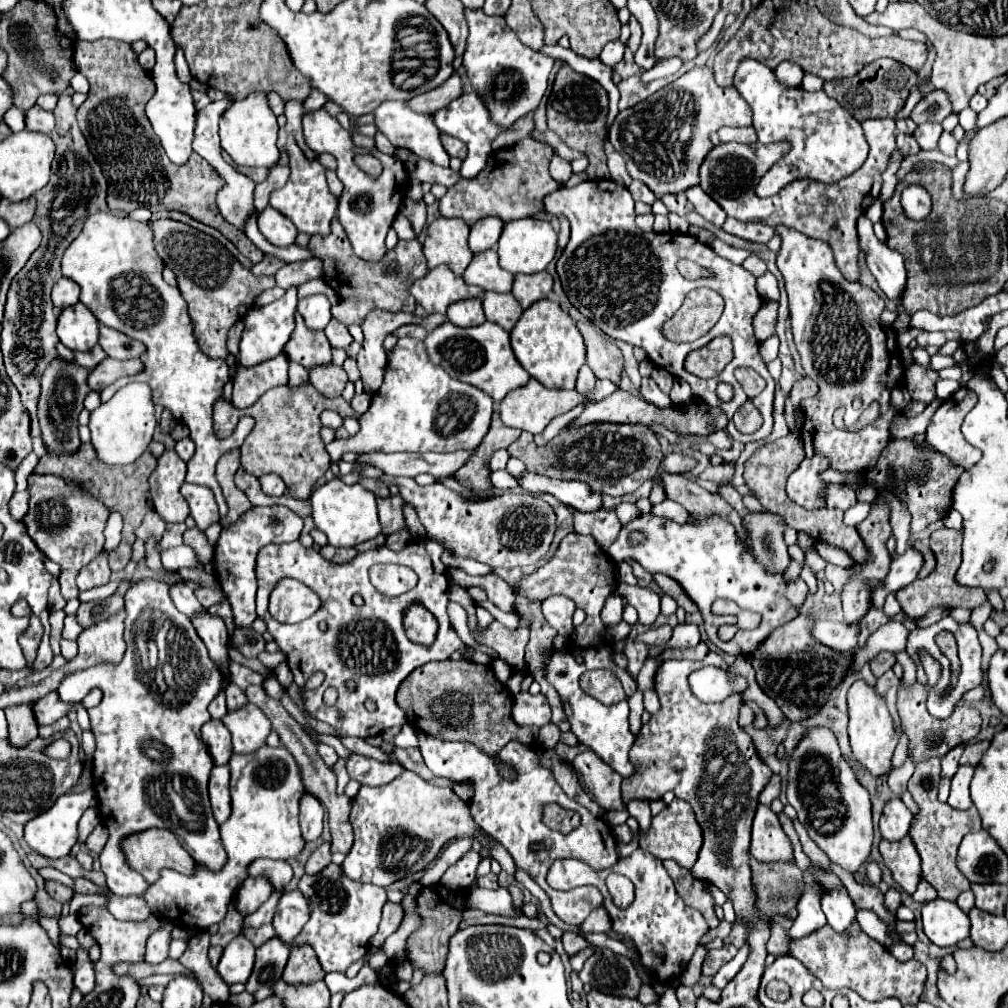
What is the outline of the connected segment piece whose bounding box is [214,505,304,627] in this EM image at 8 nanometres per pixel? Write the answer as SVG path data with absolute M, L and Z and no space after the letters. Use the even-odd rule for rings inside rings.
M272 505L272 507L254 507L244 517L240 517L232 527L228 527L220 533L218 545L214 549L216 577L232 605L236 627L240 627L240 625L251 627L257 618L255 594L258 584L256 575L254 575L254 563L256 563L258 551L264 545L274 541L286 543L298 540L302 527L304 527L304 521L294 511L290 511L284 505Z

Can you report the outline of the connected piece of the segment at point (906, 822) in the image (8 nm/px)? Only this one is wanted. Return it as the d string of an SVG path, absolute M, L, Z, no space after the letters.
M900 797L890 799L890 803L886 803L882 819L880 819L882 837L888 841L900 841L902 837L908 835L910 825L912 825L910 809L902 803Z

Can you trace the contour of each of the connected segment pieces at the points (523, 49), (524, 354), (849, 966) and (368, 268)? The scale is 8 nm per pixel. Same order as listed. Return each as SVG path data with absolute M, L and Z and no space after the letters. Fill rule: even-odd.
M466 9L464 15L468 21L468 39L464 53L468 79L482 95L486 107L492 113L492 119L496 123L502 123L504 127L510 127L516 119L536 111L556 59L540 51L532 51L528 45L524 45L508 27L504 17L488 17L482 9Z
M542 299L530 305L510 331L512 349L520 365L550 389L574 389L580 367L586 363L584 339L572 317L554 301Z
M854 921L844 933L824 925L822 929L796 939L790 943L790 955L802 961L826 989L848 987L866 1001L896 997L902 1005L916 1005L926 983L926 967L920 961L898 961L886 947L870 939L860 929L858 921Z
M334 217L332 219L332 233L328 237L314 235L308 249L324 261L324 279L326 283L338 293L340 303L332 307L332 315L342 321L344 325L352 323L362 323L362 319L372 311L372 307L386 309L386 311L404 311L404 313L414 313L416 309L416 299L410 293L410 287L416 279L426 275L428 265L426 257L422 253L422 245L418 239L410 241L400 241L394 251L388 251L382 261L370 263L364 259L358 259L358 255L352 251L350 239L340 225L340 221Z

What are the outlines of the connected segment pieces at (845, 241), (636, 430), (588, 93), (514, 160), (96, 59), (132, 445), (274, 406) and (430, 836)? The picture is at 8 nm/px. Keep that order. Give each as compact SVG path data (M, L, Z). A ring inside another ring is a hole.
M866 119L862 121L862 129L866 135L866 141L870 143L870 153L864 165L854 171L850 177L840 179L838 183L822 185L812 183L810 179L800 179L786 189L782 189L778 195L760 199L754 189L762 175L782 159L782 155L788 153L790 143L720 143L710 149L704 163L700 165L700 187L706 191L726 213L728 217L734 217L738 221L760 221L770 227L776 225L788 225L796 231L818 237L830 243L834 249L834 261L840 269L840 273L848 281L858 281L858 259L862 255L859 247L859 237L856 230L858 217L878 199L882 189L882 173L888 167L890 155L896 151L896 135L894 135L894 119Z
M588 423L582 427L564 427L548 445L538 447L530 433L522 433L508 453L518 457L528 471L552 479L584 481L594 491L606 495L626 495L636 491L644 481L658 477L662 451L656 435L646 425L618 425L618 423Z
M562 65L562 69L556 75L552 93L548 97L546 111L548 111L548 127L556 131L568 147L587 155L588 177L594 181L609 179L606 153L604 153L604 139L608 133L608 127L606 127L608 93L602 89L602 85L598 85L594 79L586 75L572 71L568 65Z
M532 137L522 139L514 147L498 149L490 155L486 167L474 179L460 179L448 189L448 193L440 199L442 217L462 217L468 225L474 225L478 219L494 215L508 223L544 211L542 199L550 191L558 189L558 183L548 173L552 155L554 151L548 143L536 141Z
M116 39L78 41L74 59L78 71L90 81L88 99L80 105L76 117L84 137L88 139L90 151L108 179L108 207L116 213L130 213L138 207L146 207L152 213L162 209L188 213L190 217L218 229L252 263L260 263L264 253L240 229L226 223L218 211L216 193L224 187L224 181L216 169L198 153L192 153L186 165L174 165L166 159L166 153L144 113L144 105L154 95L156 85L150 73L140 67L132 45Z
M130 383L114 393L114 397L106 403L102 403L98 409L90 413L92 431L92 445L98 453L98 459L110 465L128 465L134 463L150 445L154 429L156 429L156 417L154 417L154 403L152 403L152 391L144 383Z
M308 383L298 389L292 389L290 385L274 387L274 389L266 391L266 395L262 395L262 399L258 399L258 403L254 407L248 407L248 409L236 409L228 401L218 399L218 403L214 405L214 423L216 423L218 435L230 435L234 431L238 419L242 415L250 415L256 421L256 425L250 431L250 435L246 437L246 445L240 447L242 449L242 467L256 477L262 477L268 473L282 477L282 481L288 487L288 493L294 499L306 501L312 493L314 483L330 467L330 457L326 455L324 443L320 439L320 427L322 427L320 413L324 409L337 411L342 418L349 416L360 419L360 415L352 409L352 405L344 397L328 399L328 397L320 395Z
M412 771L382 787L364 785L352 799L350 823L356 839L342 869L350 879L378 887L426 869L450 839L474 837L476 829L470 807L450 787L430 785Z

